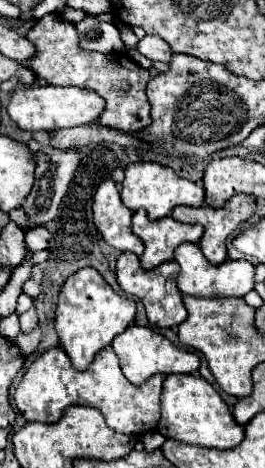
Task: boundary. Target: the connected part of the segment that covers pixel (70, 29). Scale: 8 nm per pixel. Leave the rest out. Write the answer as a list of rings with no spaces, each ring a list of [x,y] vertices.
[[[43,16],[37,20],[27,32],[27,40],[37,48],[35,56],[29,58],[29,68],[39,80],[57,86],[85,86],[95,90],[107,102],[97,124],[123,132],[139,132],[151,124],[151,108],[145,96],[145,86],[151,76],[148,70],[135,64],[129,56],[99,54],[81,48],[75,24],[63,20],[61,16]]]

